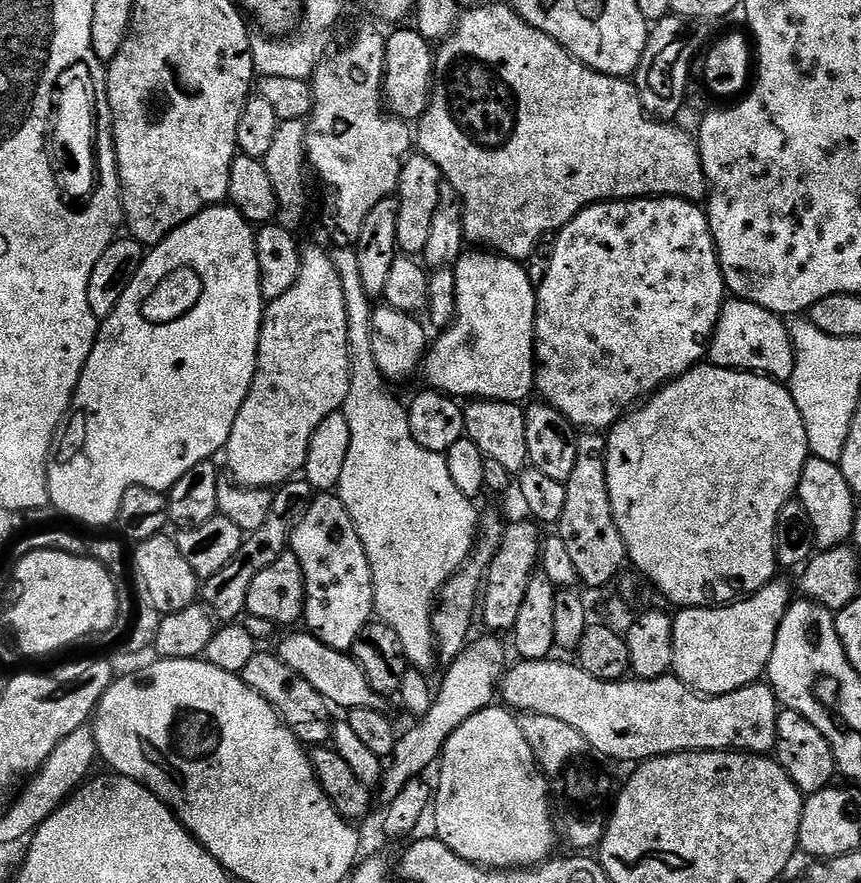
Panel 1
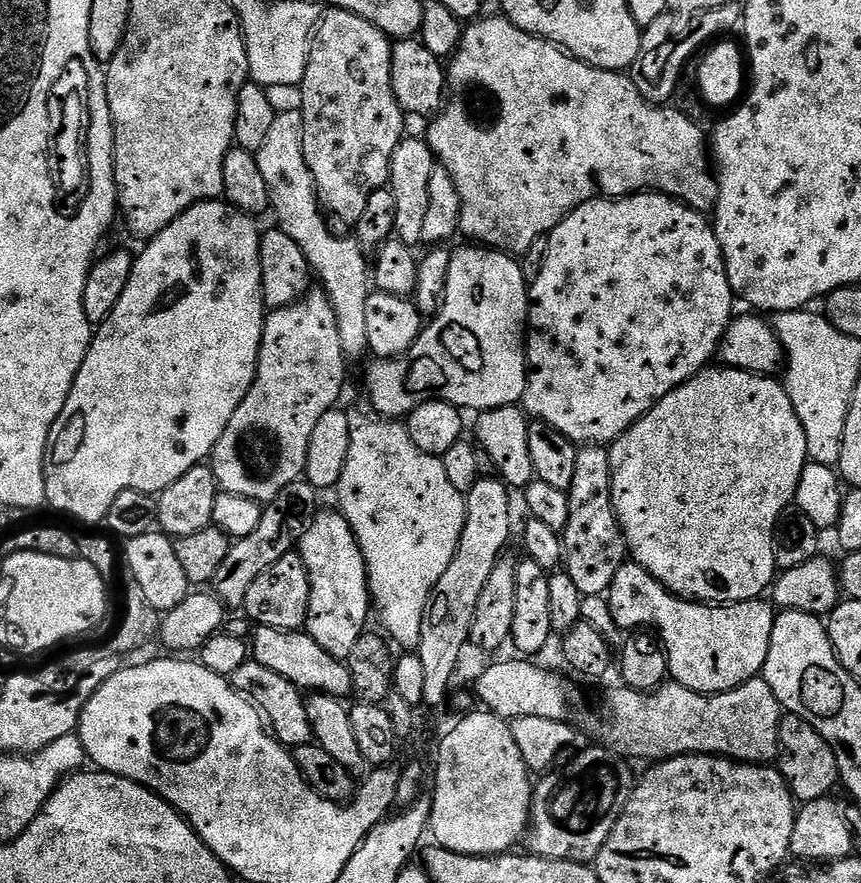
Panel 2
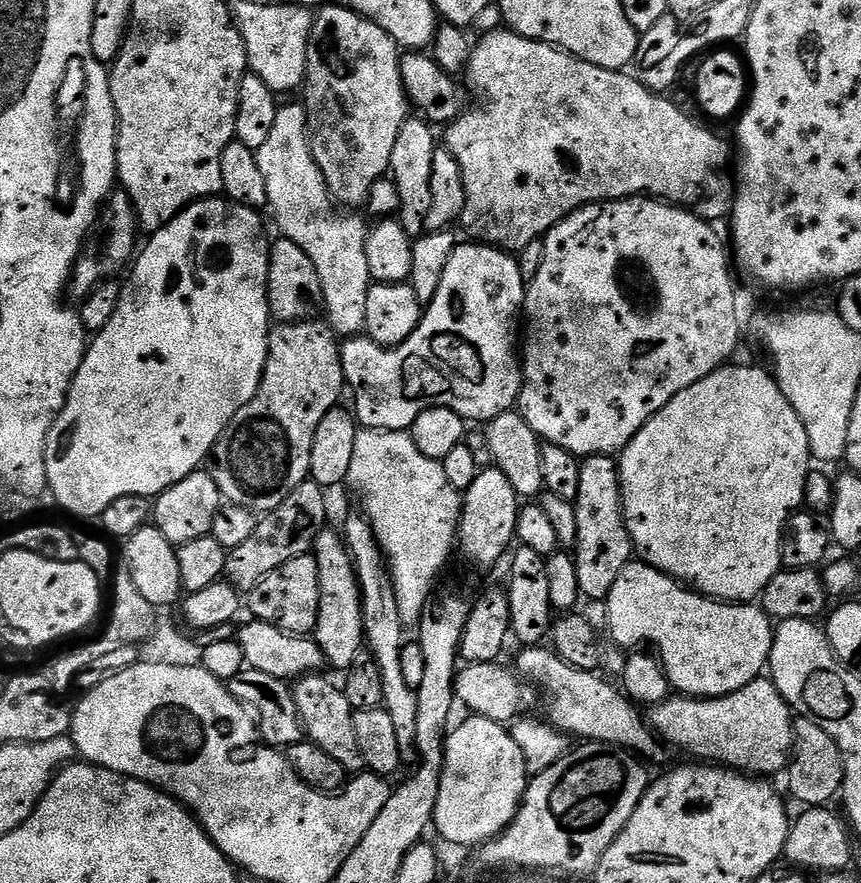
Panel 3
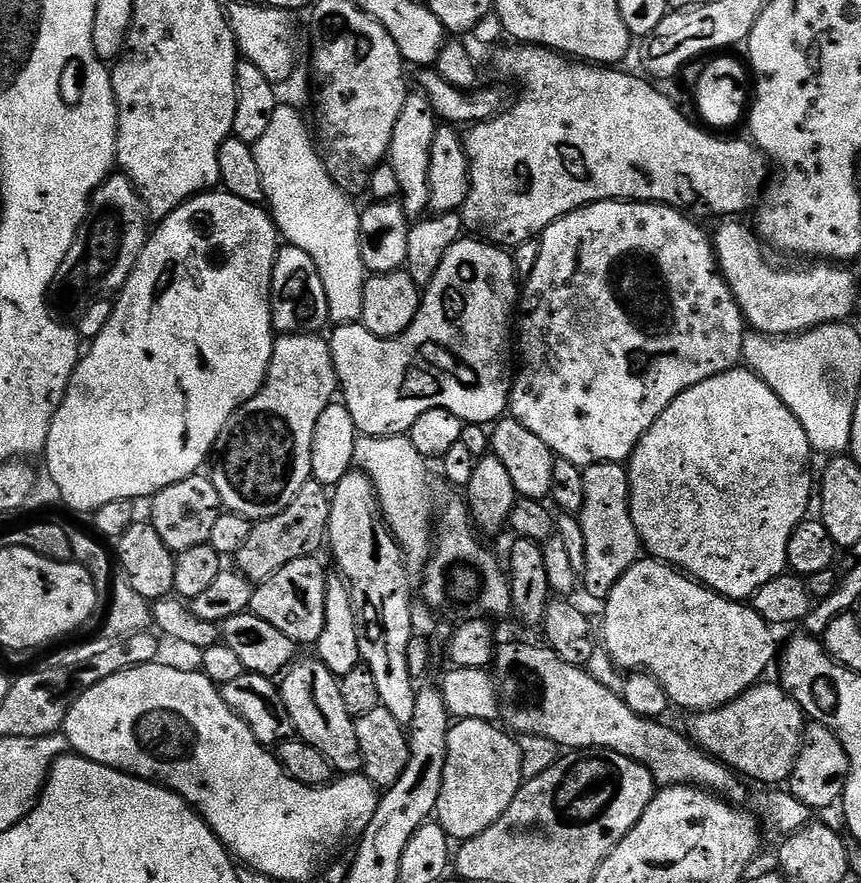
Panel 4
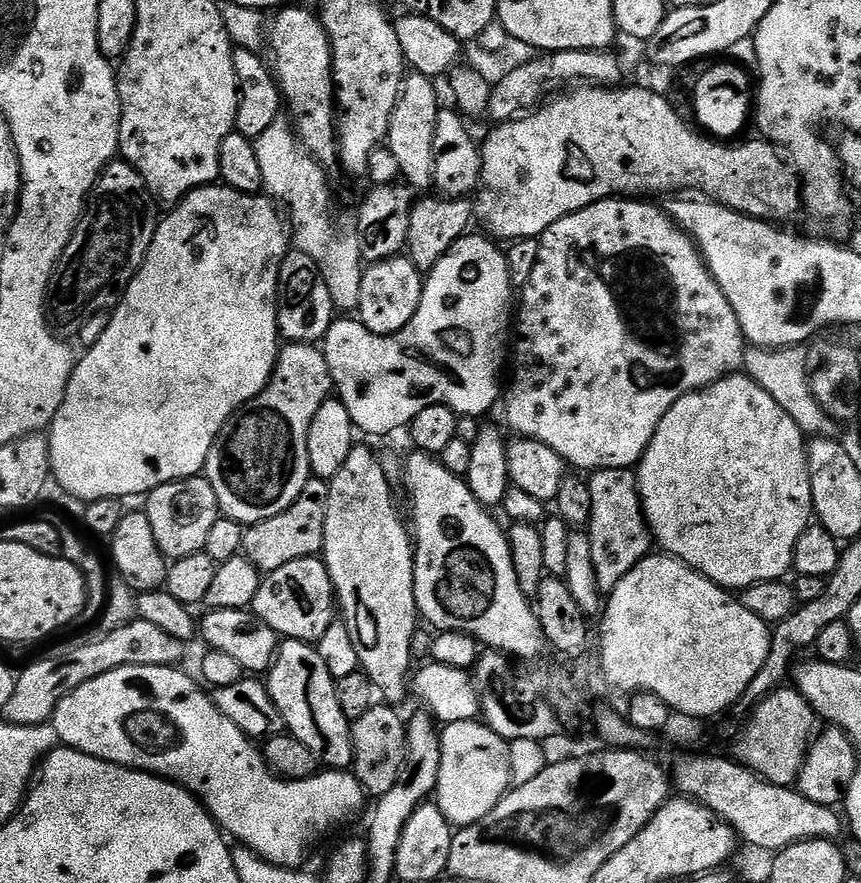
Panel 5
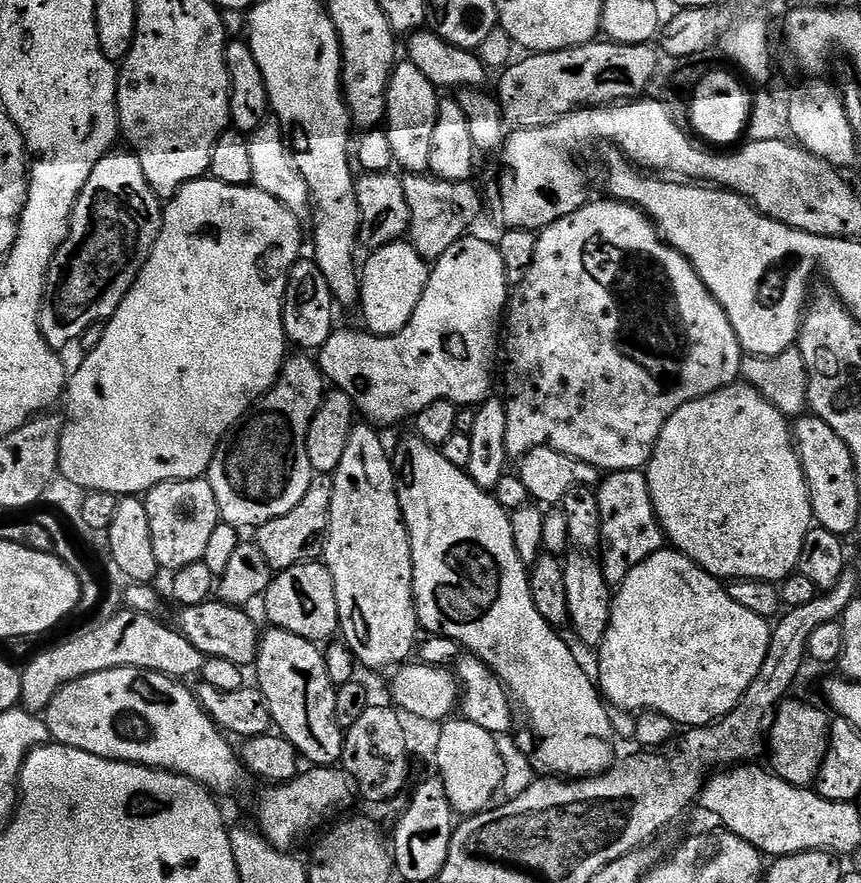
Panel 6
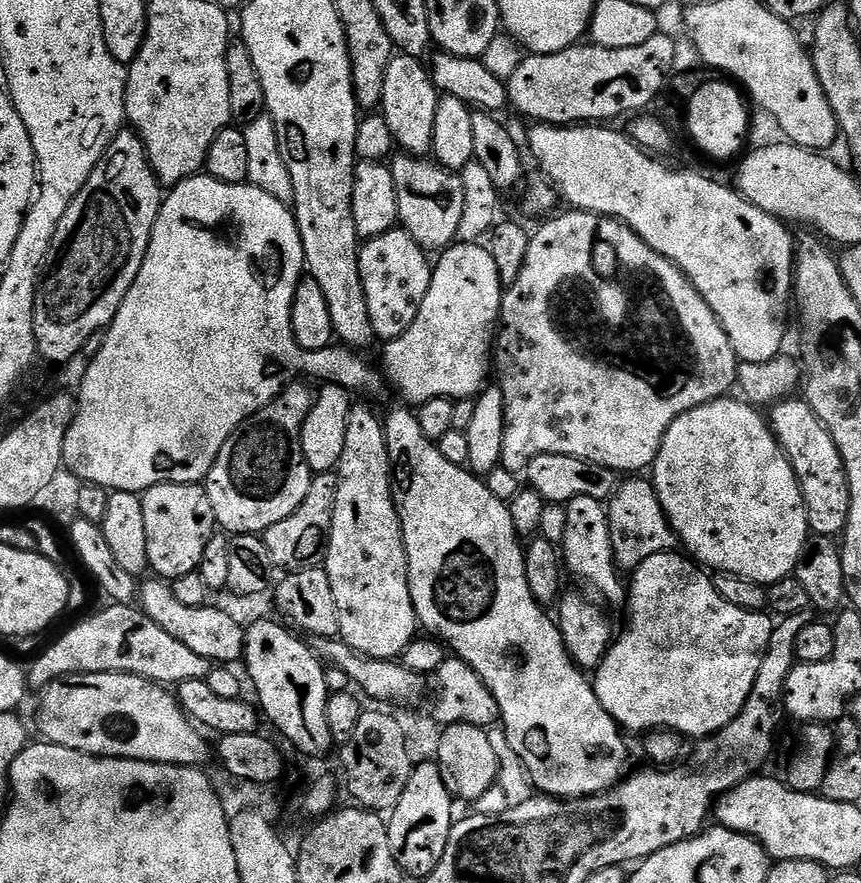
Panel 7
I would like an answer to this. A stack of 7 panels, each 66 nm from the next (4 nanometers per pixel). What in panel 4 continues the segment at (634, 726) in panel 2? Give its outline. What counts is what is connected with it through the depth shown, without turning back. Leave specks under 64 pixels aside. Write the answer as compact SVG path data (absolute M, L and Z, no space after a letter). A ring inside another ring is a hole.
M757 682L751 688L747 688L742 695L734 698L729 704L723 704L709 712L697 712L691 717L687 735L693 744L702 751L708 753L721 764L732 769L737 776L745 781L757 780L760 784L772 784L768 786L780 786L791 777L796 758L800 753L800 747L804 744L804 729L806 717L804 711L794 702L794 698L779 683L764 684Z

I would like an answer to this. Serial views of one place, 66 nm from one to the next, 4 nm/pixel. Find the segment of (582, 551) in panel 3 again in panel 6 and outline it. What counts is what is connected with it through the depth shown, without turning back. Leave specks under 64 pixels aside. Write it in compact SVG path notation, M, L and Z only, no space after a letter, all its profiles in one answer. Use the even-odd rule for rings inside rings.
M641 469L607 473L594 491L598 498L600 519L598 563L609 586L618 586L624 581L626 574L630 574L630 570L638 566L638 562L646 562L650 554L665 547L666 537L656 520L648 477Z

